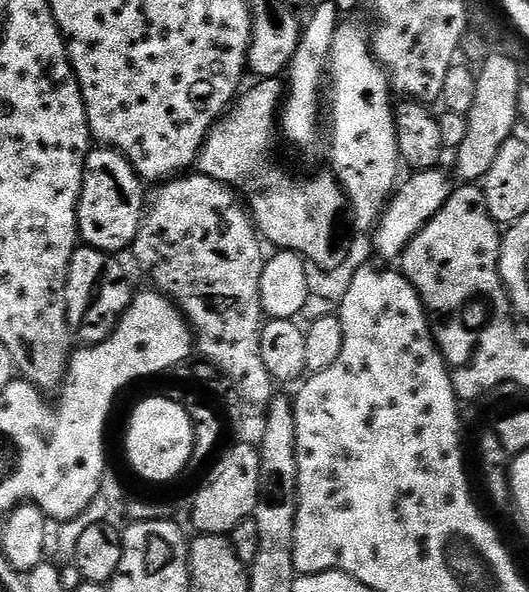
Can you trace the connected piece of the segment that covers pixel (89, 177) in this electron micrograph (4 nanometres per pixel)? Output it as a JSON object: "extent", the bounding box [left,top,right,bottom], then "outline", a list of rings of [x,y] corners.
{"extent":[79,148,145,255],"outline":[[[95,148],[87,156],[83,169],[83,191],[79,197],[79,236],[86,245],[103,250],[107,254],[118,255],[119,250],[134,247],[139,226],[143,223],[145,202],[143,206],[143,189],[145,183],[139,173],[129,164],[124,154],[110,148]]]}

